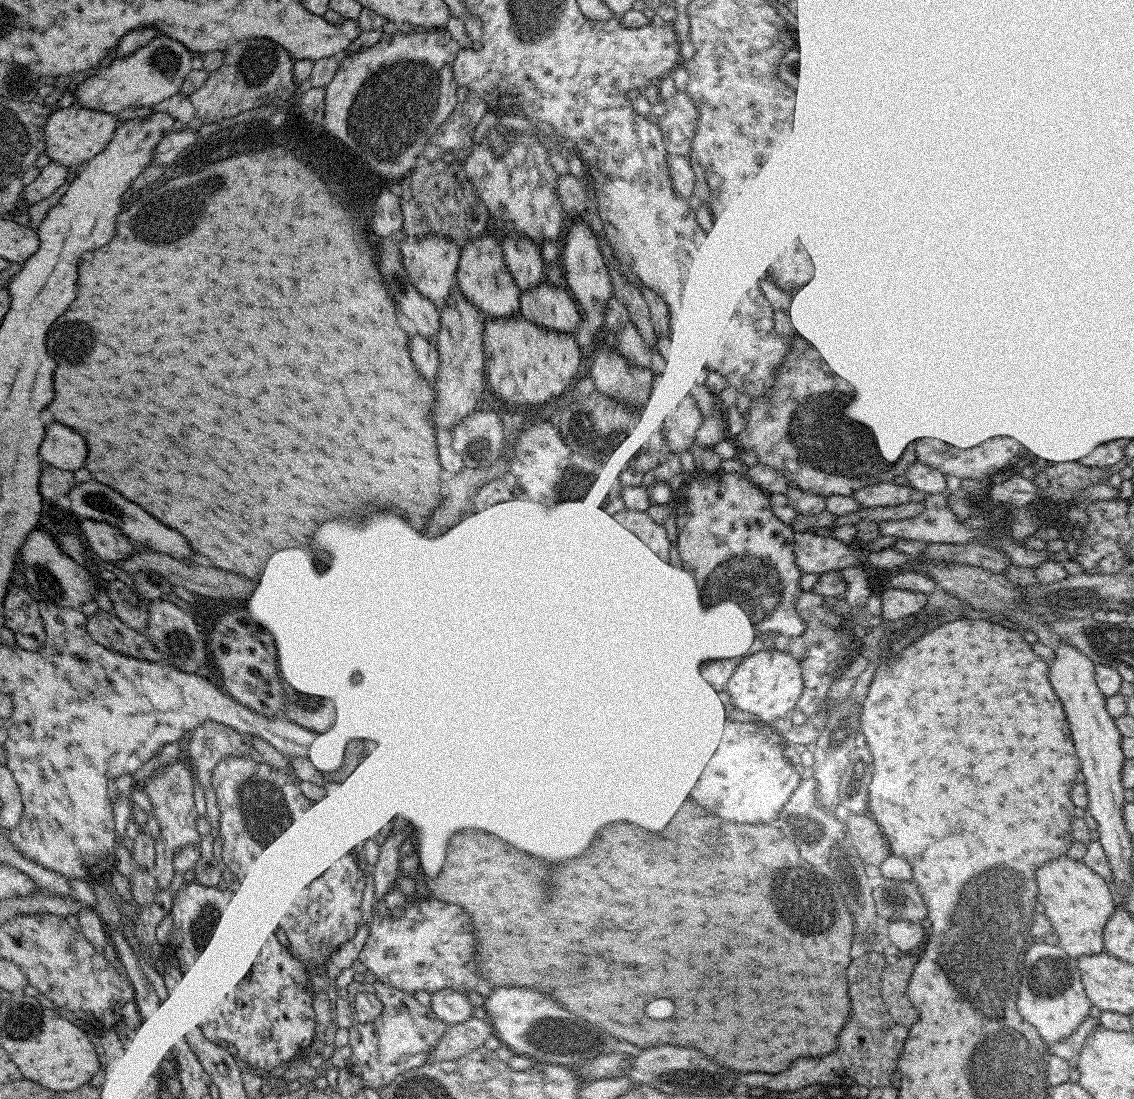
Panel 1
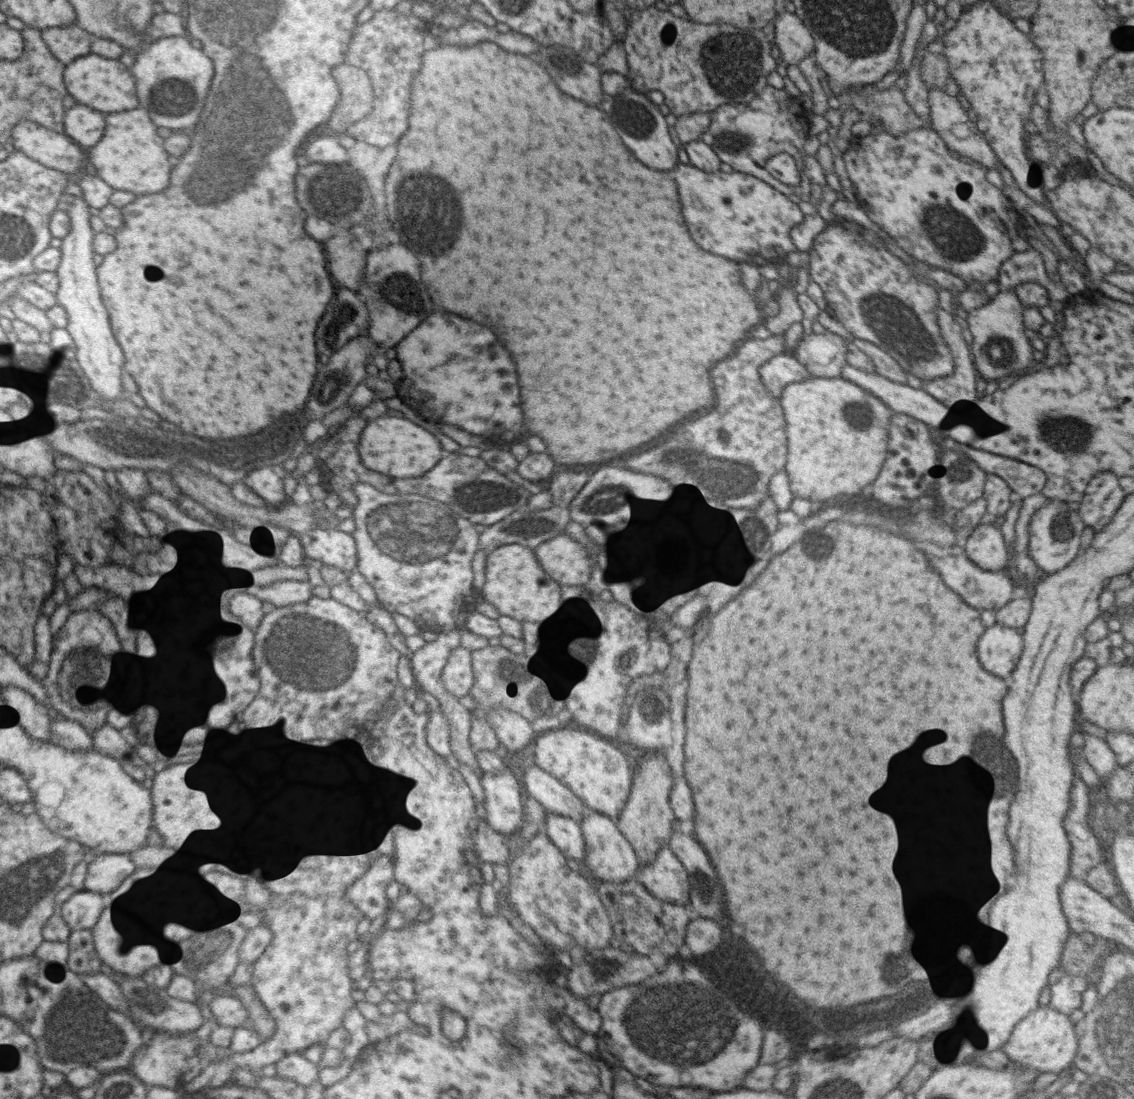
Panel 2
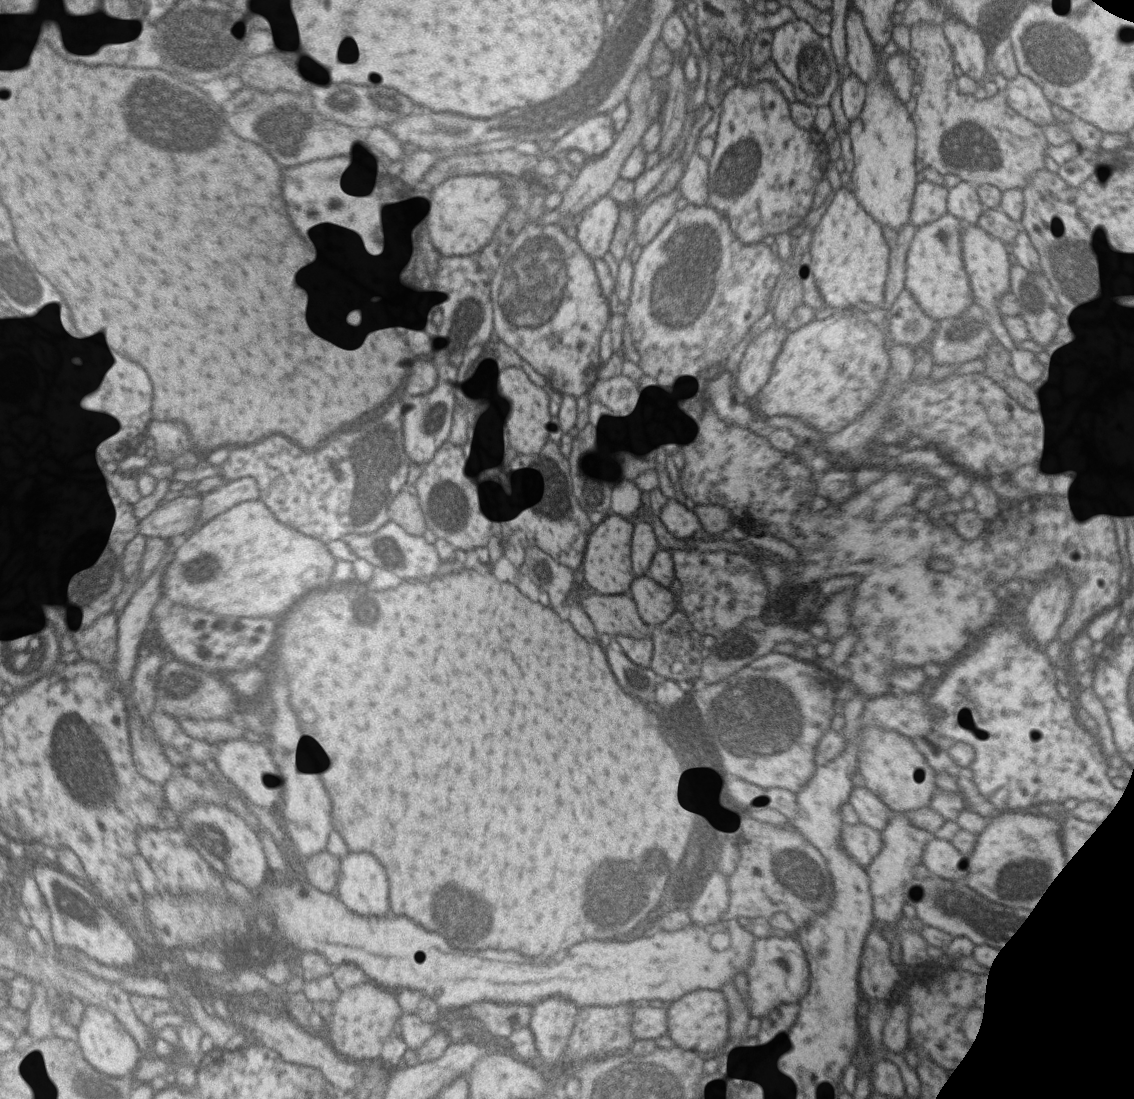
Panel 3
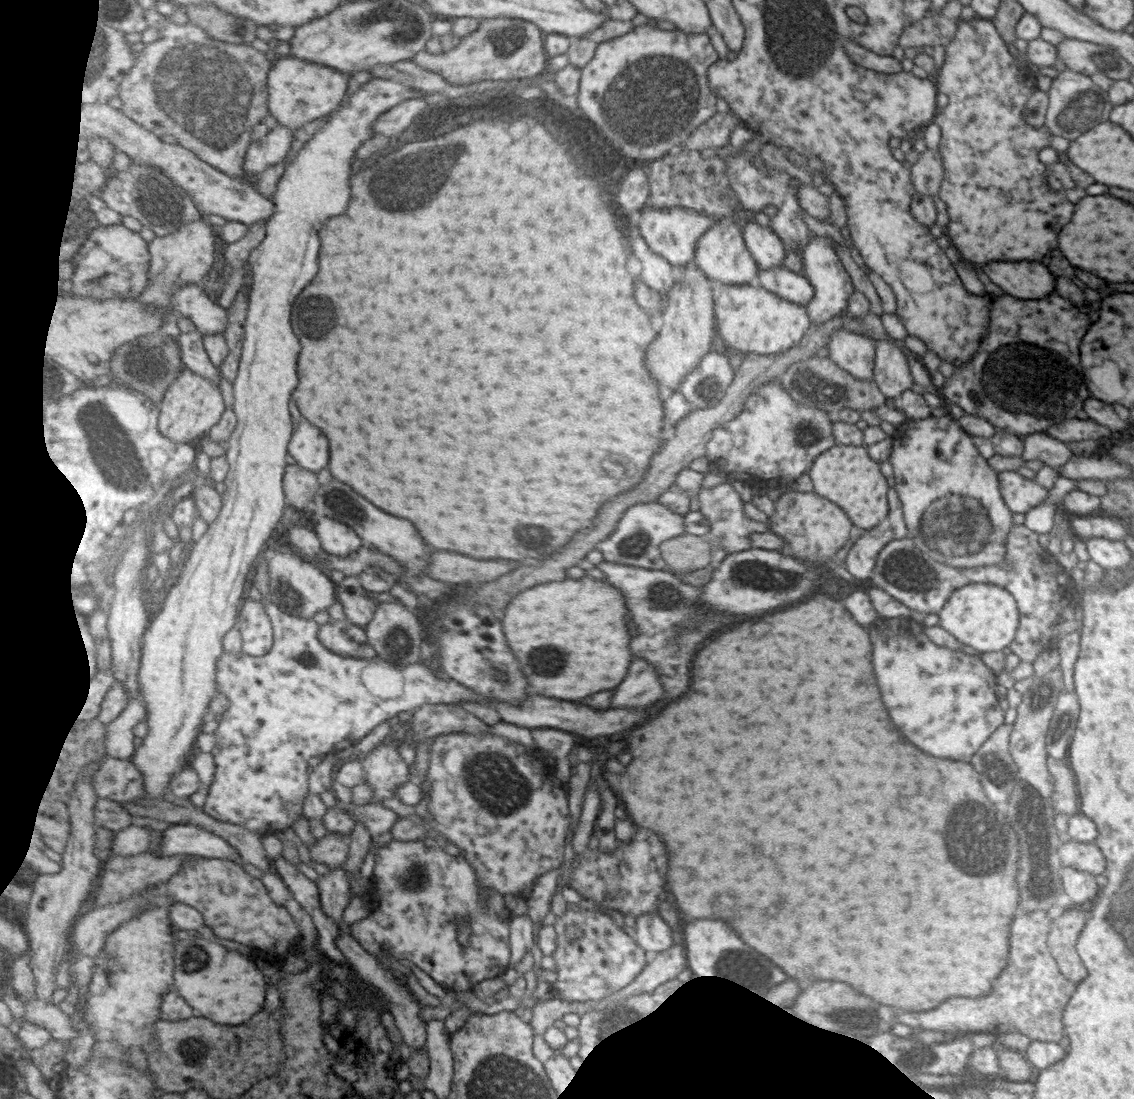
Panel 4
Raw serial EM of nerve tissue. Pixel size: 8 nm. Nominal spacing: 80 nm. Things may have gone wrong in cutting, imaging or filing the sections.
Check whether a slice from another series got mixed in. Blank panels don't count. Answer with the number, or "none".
none

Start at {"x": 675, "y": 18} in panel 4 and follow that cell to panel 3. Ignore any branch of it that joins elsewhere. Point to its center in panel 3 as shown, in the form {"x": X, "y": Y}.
{"x": 898, "y": 774}

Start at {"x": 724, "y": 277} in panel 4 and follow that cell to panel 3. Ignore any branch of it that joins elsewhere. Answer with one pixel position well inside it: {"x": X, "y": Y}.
{"x": 654, "y": 600}

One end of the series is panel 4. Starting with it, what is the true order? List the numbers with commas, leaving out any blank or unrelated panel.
4, 1, 2, 3

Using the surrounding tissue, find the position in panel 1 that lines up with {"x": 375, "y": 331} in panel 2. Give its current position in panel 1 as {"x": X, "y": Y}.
{"x": 822, "y": 787}

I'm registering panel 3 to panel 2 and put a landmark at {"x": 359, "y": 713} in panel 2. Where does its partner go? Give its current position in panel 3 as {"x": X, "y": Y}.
{"x": 695, "y": 363}

